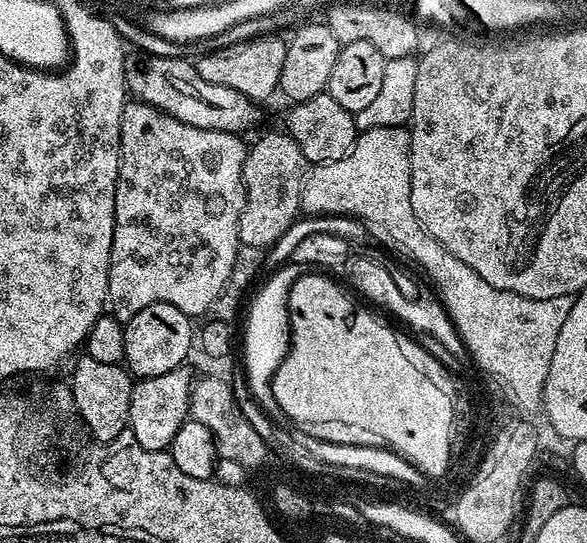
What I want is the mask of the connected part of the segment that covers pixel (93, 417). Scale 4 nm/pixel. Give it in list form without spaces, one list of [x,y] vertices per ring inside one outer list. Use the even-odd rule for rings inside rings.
[[[82,354],[74,364],[74,377],[68,380],[76,410],[86,431],[102,444],[110,444],[127,431],[130,423],[130,403],[135,381],[122,364],[96,362],[96,358]]]

